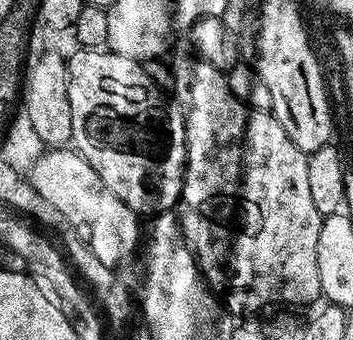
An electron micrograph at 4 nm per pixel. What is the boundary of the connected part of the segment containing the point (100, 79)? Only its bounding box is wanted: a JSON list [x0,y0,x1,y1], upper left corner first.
[68,49,186,213]

